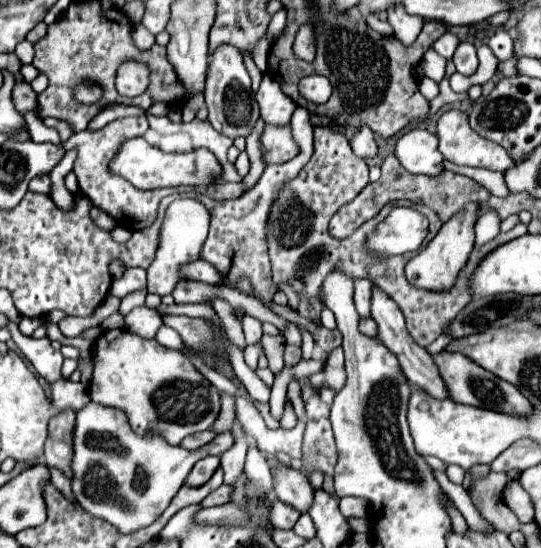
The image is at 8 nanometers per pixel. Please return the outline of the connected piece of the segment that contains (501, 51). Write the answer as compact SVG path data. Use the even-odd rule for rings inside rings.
M503 28L497 30L497 32L489 38L487 46L493 50L493 54L495 54L495 58L497 58L499 62L505 62L505 60L509 60L509 58L515 56L513 40L509 38L509 34L507 34Z

